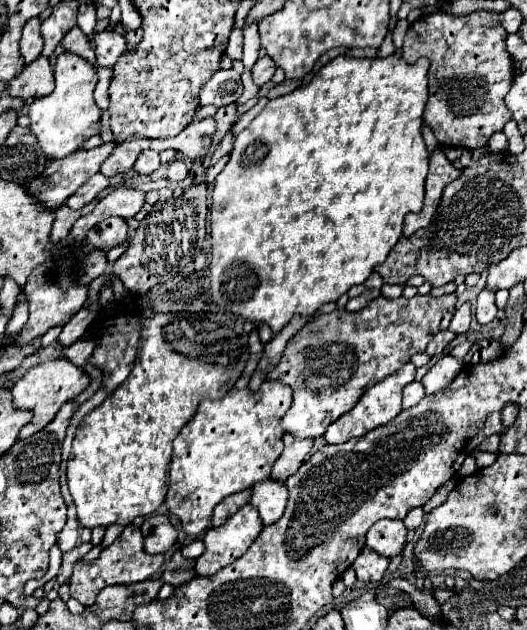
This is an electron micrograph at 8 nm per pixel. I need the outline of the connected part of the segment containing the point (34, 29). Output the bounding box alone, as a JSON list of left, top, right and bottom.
[20,18,42,64]

